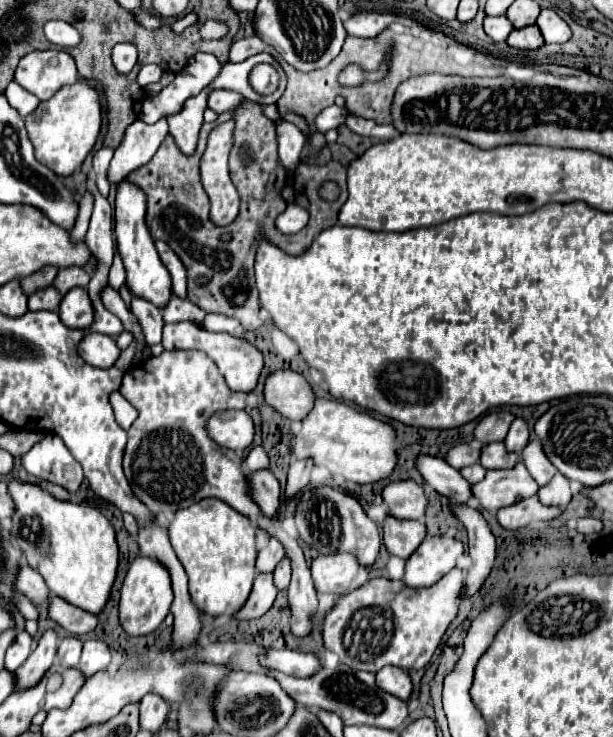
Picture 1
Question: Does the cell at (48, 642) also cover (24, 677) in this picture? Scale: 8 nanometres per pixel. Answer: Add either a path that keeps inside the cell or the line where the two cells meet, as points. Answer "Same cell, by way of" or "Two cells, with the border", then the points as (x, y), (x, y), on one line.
Same cell, by way of (42, 646), (25, 675)

